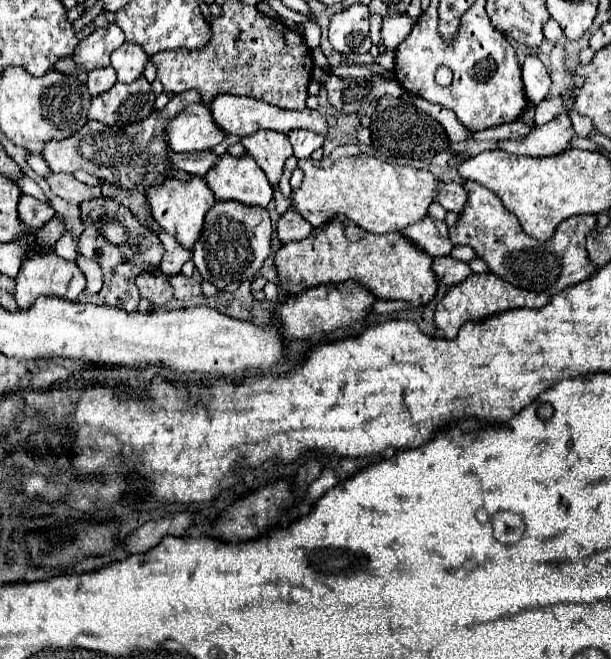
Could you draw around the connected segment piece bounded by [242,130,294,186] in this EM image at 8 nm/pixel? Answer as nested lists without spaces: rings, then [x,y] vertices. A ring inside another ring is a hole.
[[[262,130],[254,132],[254,136],[242,138],[246,152],[258,162],[258,166],[266,172],[266,178],[272,186],[276,186],[282,178],[284,164],[290,156],[294,156],[294,148],[286,134]]]

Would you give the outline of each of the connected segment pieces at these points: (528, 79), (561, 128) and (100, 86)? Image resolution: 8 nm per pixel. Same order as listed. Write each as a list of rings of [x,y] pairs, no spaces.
[[[526,56],[522,64],[522,82],[524,82],[524,92],[526,98],[532,100],[534,104],[542,102],[548,96],[550,90],[550,74],[546,72],[544,64],[536,56]]]
[[[558,114],[542,126],[534,126],[530,136],[518,140],[502,140],[500,150],[508,154],[526,154],[526,156],[556,156],[570,148],[570,140],[576,136],[572,120],[568,114]]]
[[[112,66],[88,72],[88,92],[92,96],[108,92],[108,88],[114,86],[114,82],[116,82],[116,72],[114,72]]]

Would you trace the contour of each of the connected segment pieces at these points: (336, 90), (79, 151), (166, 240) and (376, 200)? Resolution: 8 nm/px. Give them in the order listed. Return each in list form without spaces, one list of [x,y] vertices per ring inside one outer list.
[[[314,68],[314,80],[326,86],[328,100],[334,108],[342,112],[358,112],[372,102],[378,102],[382,96],[402,96],[402,86],[396,80],[388,80],[382,74],[374,74],[372,78],[340,78],[334,74],[322,74],[322,70]]]
[[[180,92],[170,98],[170,102],[162,110],[154,110],[146,120],[128,124],[128,126],[108,126],[102,122],[88,122],[82,130],[66,140],[52,140],[46,144],[44,160],[50,164],[52,172],[76,172],[86,170],[102,182],[116,184],[126,190],[148,190],[150,186],[160,186],[168,178],[172,178],[174,166],[168,162],[168,154],[172,152],[164,130],[168,122],[178,116],[184,106],[190,106],[201,101],[196,92]]]
[[[160,232],[158,238],[162,240],[162,244],[164,244],[164,248],[166,248],[166,256],[164,256],[162,264],[160,264],[160,270],[162,270],[166,276],[176,276],[176,274],[180,274],[184,262],[188,262],[188,260],[192,258],[192,252],[190,252],[190,250],[182,250],[180,244],[176,244],[174,236],[170,236],[170,234],[166,234],[166,232]]]
[[[356,144],[338,146],[322,160],[300,160],[304,172],[302,186],[292,190],[292,206],[310,222],[322,226],[336,216],[350,218],[356,226],[372,234],[402,232],[410,224],[428,216],[428,206],[438,200],[442,180],[428,170],[410,166],[392,166],[360,152]]]

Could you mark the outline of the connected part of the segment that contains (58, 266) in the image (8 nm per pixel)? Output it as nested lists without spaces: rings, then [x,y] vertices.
[[[48,252],[48,254],[42,254],[42,256],[26,258],[26,260],[22,262],[20,274],[18,274],[18,278],[16,278],[16,292],[14,292],[14,296],[16,296],[18,308],[24,310],[24,308],[32,308],[32,304],[34,304],[36,298],[40,298],[40,296],[78,300],[78,296],[80,296],[82,290],[84,290],[84,284],[86,284],[86,278],[84,278],[84,274],[78,270],[76,262],[64,260],[64,258],[60,258],[58,254]]]

